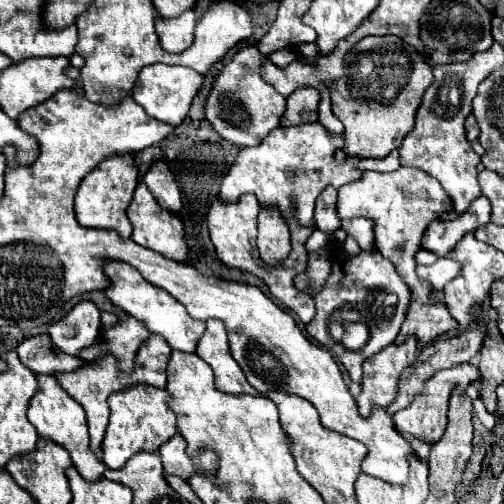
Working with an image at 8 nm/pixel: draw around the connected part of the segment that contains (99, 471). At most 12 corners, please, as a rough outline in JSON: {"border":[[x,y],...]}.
{"border":[[37,375],[27,419],[95,483],[107,465],[89,447],[83,407]]}

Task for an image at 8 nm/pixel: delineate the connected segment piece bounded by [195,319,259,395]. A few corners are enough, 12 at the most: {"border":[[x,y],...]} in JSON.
{"border":[[207,321],[197,355],[231,395],[259,395],[229,353],[221,321]]}

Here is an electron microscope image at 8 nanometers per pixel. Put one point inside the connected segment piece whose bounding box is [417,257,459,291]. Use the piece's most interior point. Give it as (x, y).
(441, 272)

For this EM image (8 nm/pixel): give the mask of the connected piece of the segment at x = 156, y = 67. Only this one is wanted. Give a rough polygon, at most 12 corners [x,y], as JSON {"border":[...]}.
{"border":[[153,63],[139,71],[133,97],[147,115],[177,127],[203,77]]}

